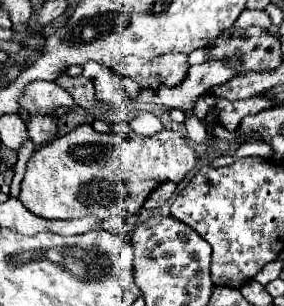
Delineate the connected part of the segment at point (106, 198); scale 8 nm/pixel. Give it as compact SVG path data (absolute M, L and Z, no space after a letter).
M78 125L64 137L58 137L40 149L36 149L26 165L26 175L22 179L20 201L28 211L44 219L74 219L94 215L100 219L108 217L126 217L136 213L146 197L164 181L180 183L196 165L196 153L188 145L184 133L164 129L158 135L116 135L116 133L98 133L90 125Z

